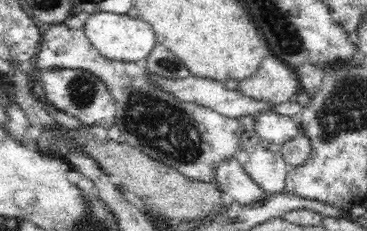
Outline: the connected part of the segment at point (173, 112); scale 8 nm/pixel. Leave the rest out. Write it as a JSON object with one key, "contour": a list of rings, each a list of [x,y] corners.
{"contour":[[[64,21],[53,23],[44,27],[43,37],[41,39],[41,51],[37,53],[37,63],[34,68],[40,73],[49,69],[83,69],[101,79],[101,82],[107,86],[107,90],[114,97],[116,104],[115,124],[125,139],[124,143],[140,148],[143,153],[150,155],[153,159],[167,164],[183,173],[183,176],[189,177],[189,180],[201,182],[216,182],[213,173],[213,165],[221,159],[227,159],[235,155],[239,143],[239,137],[243,133],[241,125],[236,118],[225,117],[213,109],[191,102],[183,102],[177,99],[165,88],[157,86],[153,82],[153,77],[144,62],[135,63],[135,61],[109,60],[99,54],[99,50],[93,46],[93,42],[87,38],[84,28],[69,29]]]}

